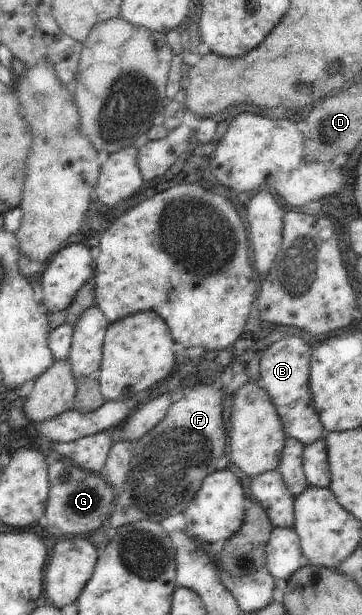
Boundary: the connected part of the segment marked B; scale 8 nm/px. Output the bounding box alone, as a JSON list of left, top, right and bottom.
[256,336,326,446]

